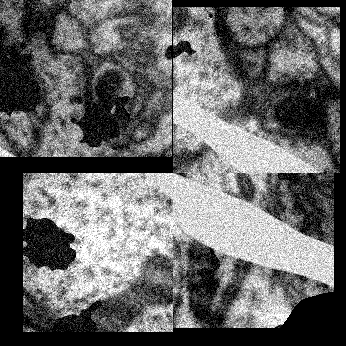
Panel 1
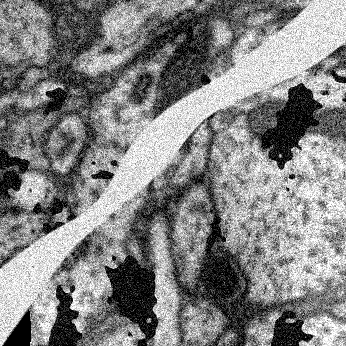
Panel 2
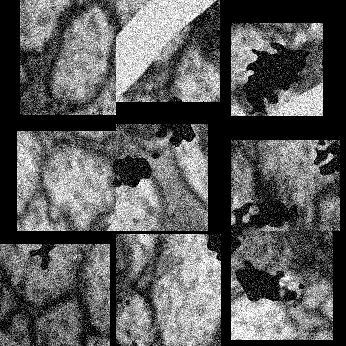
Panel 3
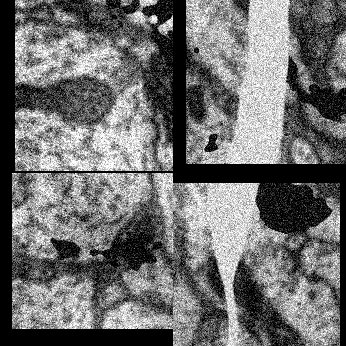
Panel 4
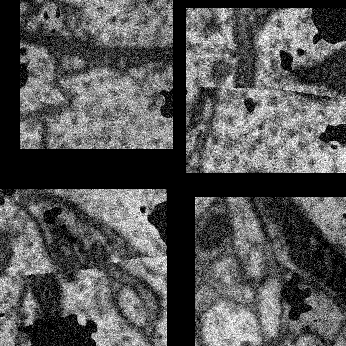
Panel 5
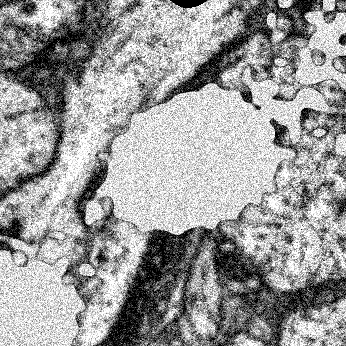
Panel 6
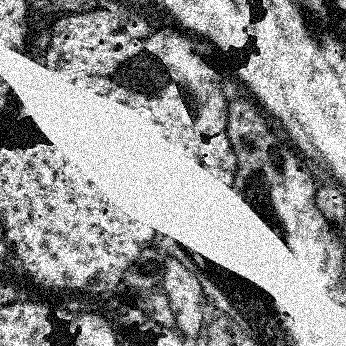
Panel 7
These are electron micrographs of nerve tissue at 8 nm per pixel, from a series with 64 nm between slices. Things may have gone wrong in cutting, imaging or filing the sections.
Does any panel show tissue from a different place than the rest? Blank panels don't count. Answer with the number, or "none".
3

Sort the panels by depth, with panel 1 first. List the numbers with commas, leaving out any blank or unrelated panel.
1, 2, 4, 5, 6, 7

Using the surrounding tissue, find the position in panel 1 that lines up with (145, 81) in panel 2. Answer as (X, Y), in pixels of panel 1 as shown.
(246, 186)

